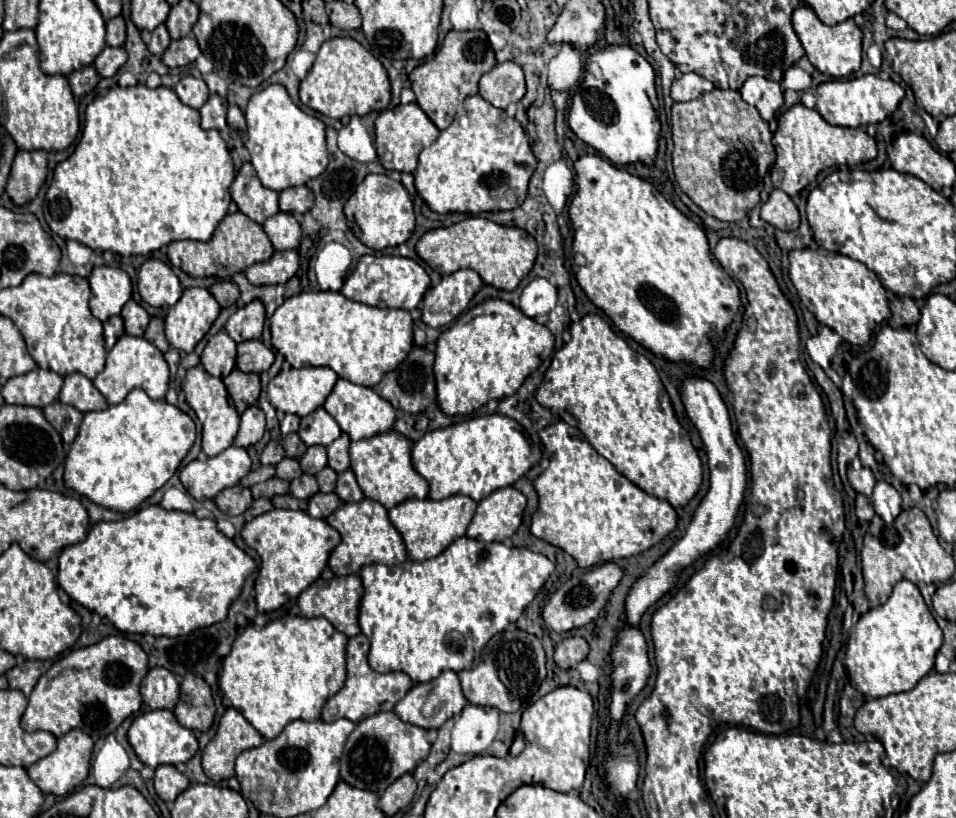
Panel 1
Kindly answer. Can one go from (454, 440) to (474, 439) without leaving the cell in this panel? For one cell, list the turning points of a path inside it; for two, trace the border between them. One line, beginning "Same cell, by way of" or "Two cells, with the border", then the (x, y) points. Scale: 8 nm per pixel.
Same cell, by way of (464, 439)

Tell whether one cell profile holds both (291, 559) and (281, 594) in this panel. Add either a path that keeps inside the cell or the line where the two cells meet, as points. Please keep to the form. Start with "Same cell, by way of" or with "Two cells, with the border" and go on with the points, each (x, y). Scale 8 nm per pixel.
Same cell, by way of (283, 576)

